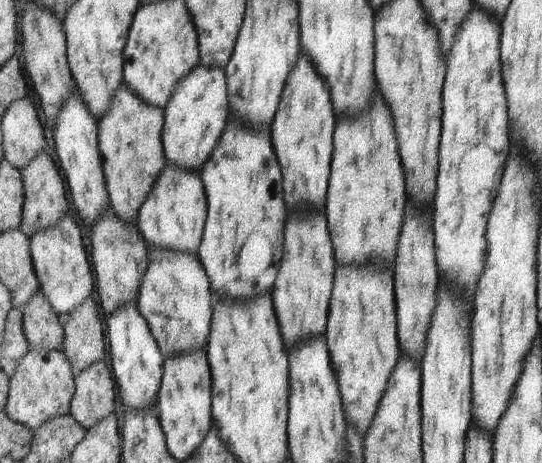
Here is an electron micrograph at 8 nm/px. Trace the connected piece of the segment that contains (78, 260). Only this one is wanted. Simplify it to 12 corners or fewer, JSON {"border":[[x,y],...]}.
{"border":[[65,215],[30,238],[42,292],[70,315],[92,296],[82,228]]}

